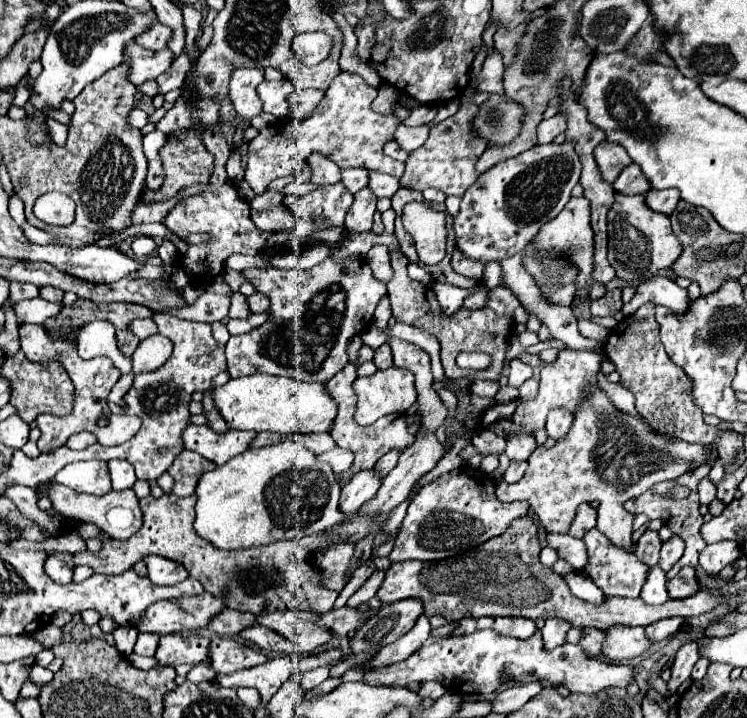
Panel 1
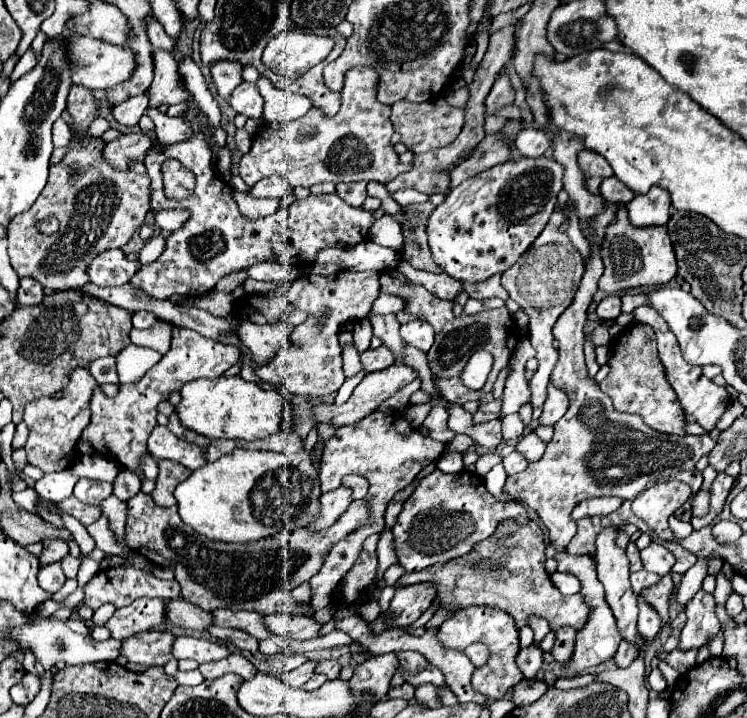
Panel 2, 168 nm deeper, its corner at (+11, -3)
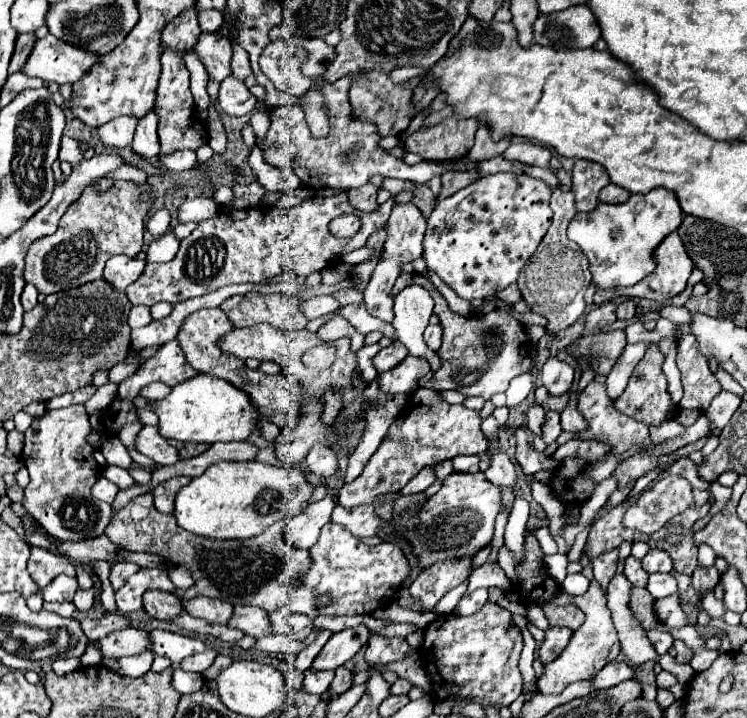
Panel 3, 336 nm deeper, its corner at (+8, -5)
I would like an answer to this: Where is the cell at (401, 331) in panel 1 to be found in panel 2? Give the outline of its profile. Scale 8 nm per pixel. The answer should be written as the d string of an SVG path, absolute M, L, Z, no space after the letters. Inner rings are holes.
M416 319L412 323L406 323L400 327L400 335L408 345L414 345L422 351L428 351L434 343L434 329L430 323Z

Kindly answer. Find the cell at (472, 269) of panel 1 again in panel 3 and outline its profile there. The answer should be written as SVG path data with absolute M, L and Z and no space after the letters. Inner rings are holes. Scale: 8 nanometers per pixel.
M509 285L507 289L503 289L503 291L499 291L497 295L495 295L497 299L503 299L505 303L515 303L515 301L519 301L521 299L521 295L519 295L519 289L517 289L517 285Z

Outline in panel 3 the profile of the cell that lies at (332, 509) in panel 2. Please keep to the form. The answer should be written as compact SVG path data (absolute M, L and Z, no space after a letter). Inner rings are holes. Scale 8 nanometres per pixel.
M325 495L321 501L311 503L305 513L291 517L285 527L287 543L293 547L301 547L301 549L313 547L319 539L323 525L331 523L333 507L335 507L333 495Z

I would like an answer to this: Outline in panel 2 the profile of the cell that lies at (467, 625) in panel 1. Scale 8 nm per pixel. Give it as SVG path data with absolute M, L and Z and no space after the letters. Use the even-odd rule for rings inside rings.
M478 605L478 607L466 607L458 611L452 619L440 625L438 639L446 649L464 651L470 643L484 643L490 649L490 659L486 661L484 667L474 671L474 679L472 679L472 687L482 695L486 695L488 699L494 699L494 701L502 699L508 693L508 689L512 689L524 677L516 665L520 647L518 647L518 629L514 625L514 619L496 607Z

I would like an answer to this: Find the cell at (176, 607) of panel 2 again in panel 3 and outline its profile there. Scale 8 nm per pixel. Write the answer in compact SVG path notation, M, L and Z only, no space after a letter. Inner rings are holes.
M147 591L143 595L143 609L161 621L173 621L179 617L183 611L183 603L175 593L165 593L165 591Z

